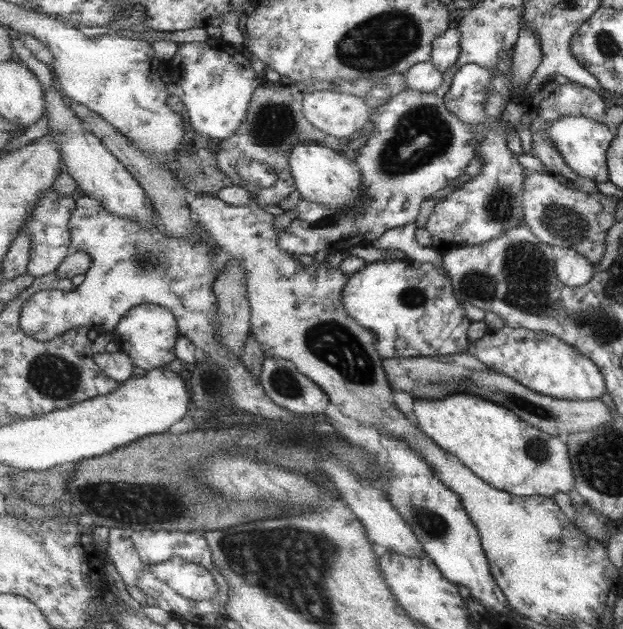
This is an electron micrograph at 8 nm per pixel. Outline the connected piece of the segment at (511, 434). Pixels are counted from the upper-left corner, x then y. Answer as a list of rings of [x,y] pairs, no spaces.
[[[454,393],[435,400],[413,400],[419,427],[439,447],[455,454],[471,471],[497,489],[519,497],[553,497],[575,489],[568,443],[523,421],[507,406],[469,393]]]

